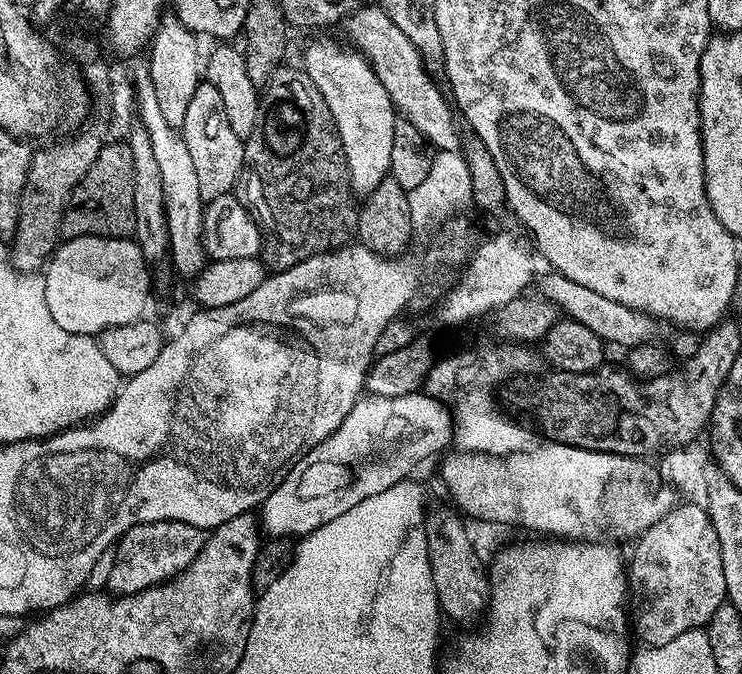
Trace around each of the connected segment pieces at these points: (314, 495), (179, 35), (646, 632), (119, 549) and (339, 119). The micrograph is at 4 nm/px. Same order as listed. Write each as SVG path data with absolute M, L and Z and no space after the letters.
M423 391L398 398L361 395L350 414L342 418L342 426L338 426L338 430L334 430L334 434L330 434L318 446L305 452L279 477L278 483L267 493L269 496L263 497L258 508L258 520L263 531L272 538L303 538L326 526L326 522L334 522L334 518L346 514L346 510L354 510L358 502L374 498L374 494L382 494L382 490L390 490L390 486L398 481L409 479L416 468L416 460L422 459L424 455L432 456L442 451L447 444L453 443L454 416L440 403L437 397Z
M168 14L161 19L146 52L148 73L154 82L154 94L158 94L158 106L162 110L162 118L166 118L166 122L170 122L170 126L177 130L183 129L186 106L190 106L190 98L194 98L194 90L202 82L202 52L200 56L199 42L201 43L197 33L189 30L175 14Z
M677 503L650 530L635 541L632 560L626 564L630 624L641 645L657 648L674 642L678 634L704 628L726 602L722 550L707 507Z
M177 520L136 524L120 537L114 548L114 566L110 569L107 591L116 596L132 596L166 580L173 580L198 558L204 549L205 529Z
M332 40L314 41L304 52L302 68L314 86L318 86L326 106L330 106L330 114L342 138L353 193L365 198L372 193L374 186L378 186L378 182L390 174L388 167L398 113L392 107L390 94L386 94L386 86L378 82L378 74L367 58L351 47L343 47L339 48Z

